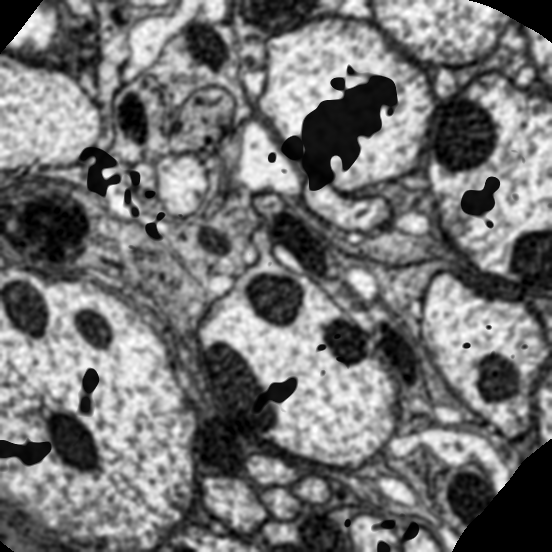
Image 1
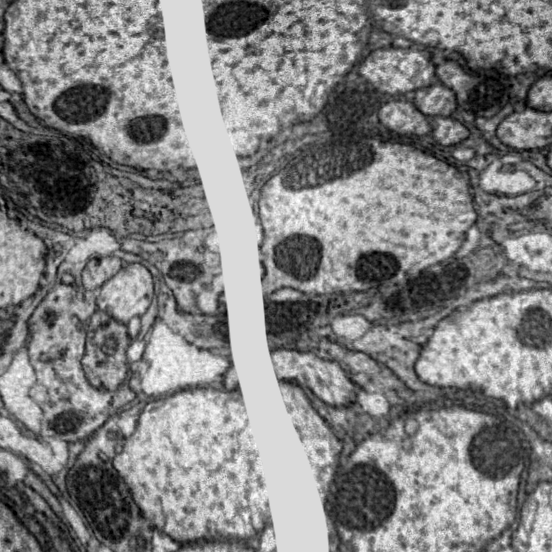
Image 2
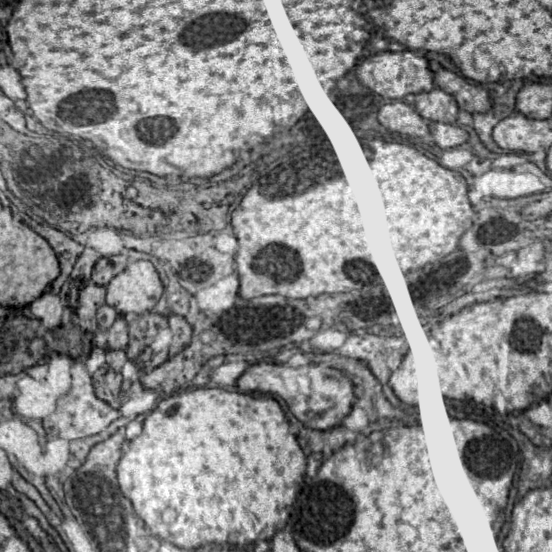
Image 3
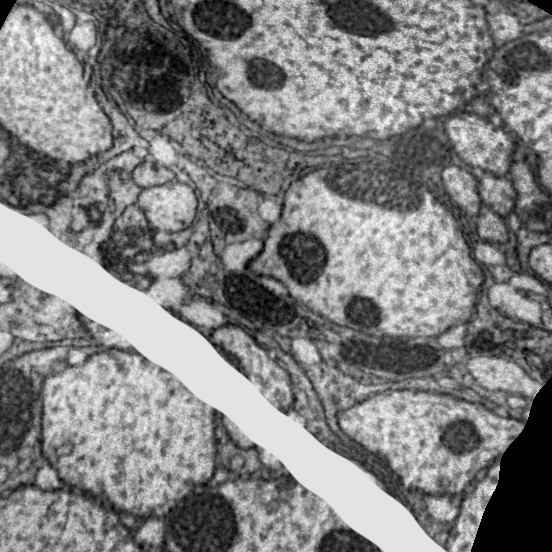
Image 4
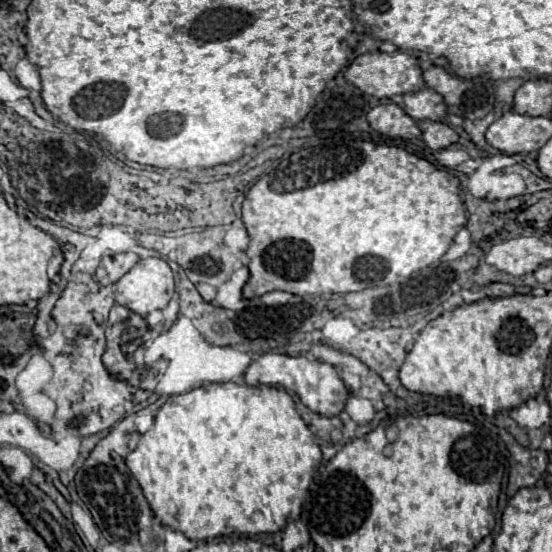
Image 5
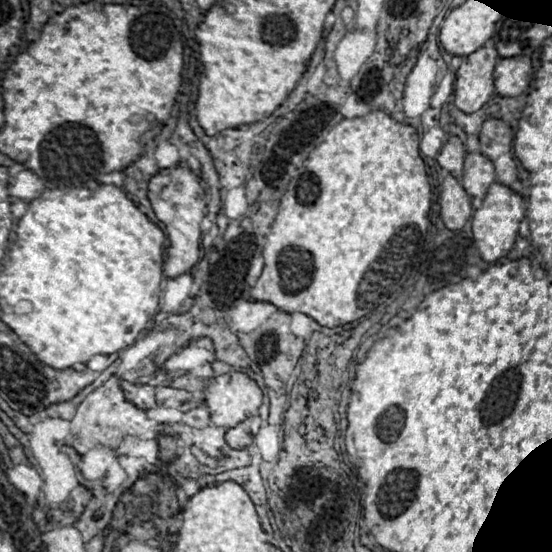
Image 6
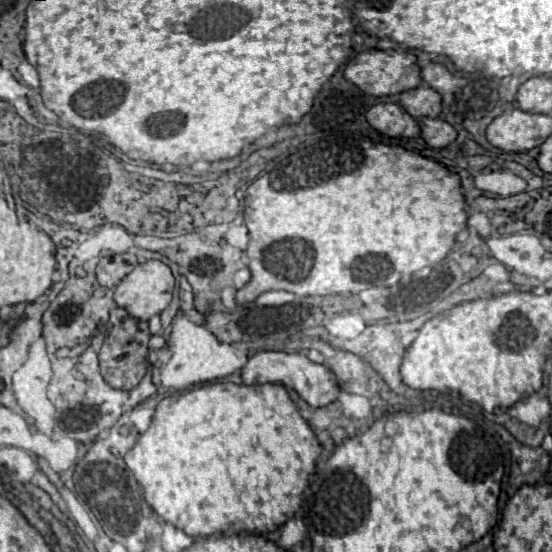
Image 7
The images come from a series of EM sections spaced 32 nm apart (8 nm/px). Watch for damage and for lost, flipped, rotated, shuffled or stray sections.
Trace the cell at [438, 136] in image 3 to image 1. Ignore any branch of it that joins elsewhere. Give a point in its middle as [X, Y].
[313, 489]

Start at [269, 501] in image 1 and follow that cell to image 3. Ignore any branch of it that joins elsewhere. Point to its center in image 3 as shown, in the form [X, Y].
[436, 106]

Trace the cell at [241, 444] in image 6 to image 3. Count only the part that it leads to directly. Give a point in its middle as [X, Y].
[106, 269]

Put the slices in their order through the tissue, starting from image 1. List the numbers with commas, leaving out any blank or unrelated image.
1, 7, 2, 5, 4, 6, 3

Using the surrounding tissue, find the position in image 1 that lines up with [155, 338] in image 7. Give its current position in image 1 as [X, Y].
[218, 153]

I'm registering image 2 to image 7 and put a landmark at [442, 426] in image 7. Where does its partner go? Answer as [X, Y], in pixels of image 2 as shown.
[463, 421]

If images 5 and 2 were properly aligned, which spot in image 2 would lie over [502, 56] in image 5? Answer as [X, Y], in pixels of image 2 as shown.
[516, 53]

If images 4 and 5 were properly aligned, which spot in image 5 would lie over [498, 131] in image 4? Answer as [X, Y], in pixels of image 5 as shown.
[396, 57]

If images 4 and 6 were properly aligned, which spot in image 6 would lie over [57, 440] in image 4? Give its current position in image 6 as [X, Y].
[24, 319]

